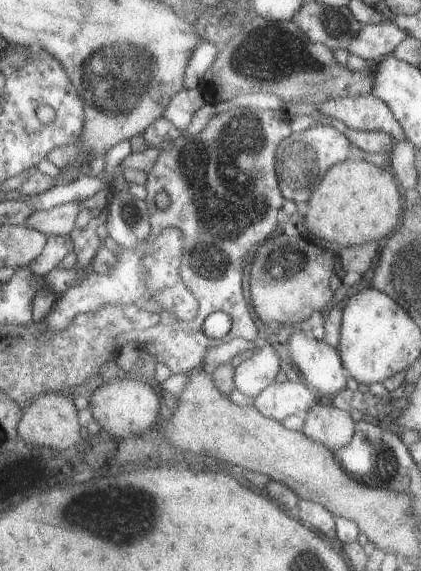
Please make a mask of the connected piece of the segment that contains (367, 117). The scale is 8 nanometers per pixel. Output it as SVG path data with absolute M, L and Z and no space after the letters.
M370 94L324 101L316 105L315 109L318 109L322 115L340 119L354 130L382 131L391 138L400 133L401 126L388 107Z

